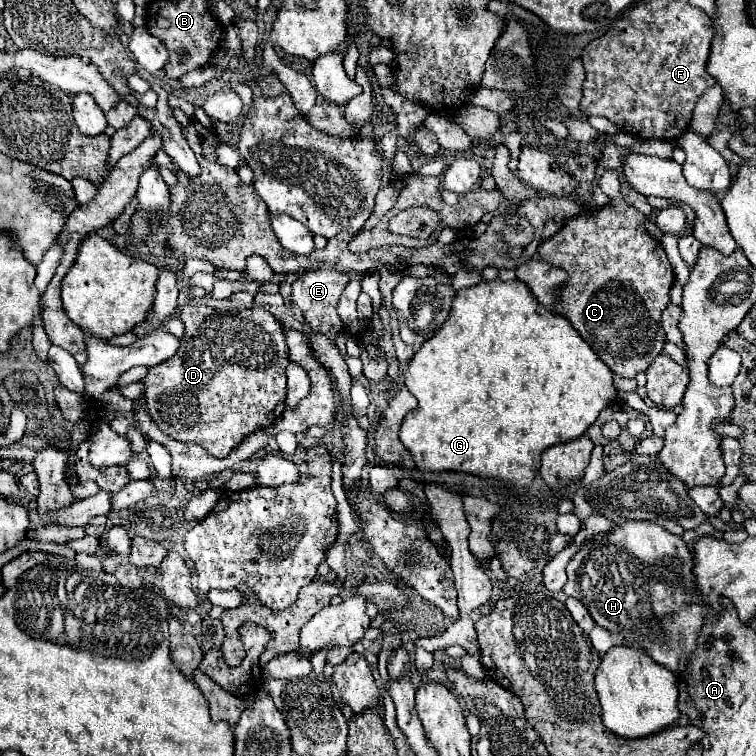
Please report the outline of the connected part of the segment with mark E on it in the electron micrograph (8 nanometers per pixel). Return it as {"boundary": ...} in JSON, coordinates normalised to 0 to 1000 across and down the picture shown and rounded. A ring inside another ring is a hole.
{"boundary":[[[422,353],[401,361],[385,378],[385,397],[392,406],[401,411],[403,425],[411,433],[411,438],[430,443],[440,454],[446,451],[446,443],[456,438],[456,427],[451,425],[451,419],[446,414],[446,401],[454,390],[454,382],[456,382],[459,374],[462,374],[459,361],[433,356],[433,353]]]}

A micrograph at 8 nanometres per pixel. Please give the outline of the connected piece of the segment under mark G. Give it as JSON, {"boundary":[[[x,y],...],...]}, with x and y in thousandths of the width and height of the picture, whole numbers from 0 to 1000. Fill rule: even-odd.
{"boundary":[[[652,369],[652,372],[636,372],[634,377],[626,377],[626,380],[607,382],[599,396],[599,406],[597,406],[591,425],[544,472],[538,491],[536,491],[536,509],[552,525],[554,536],[552,536],[552,541],[546,541],[536,549],[528,578],[533,581],[536,591],[546,599],[549,615],[554,620],[573,620],[573,623],[599,620],[599,623],[618,623],[618,626],[628,626],[628,628],[639,628],[639,631],[657,631],[657,634],[668,636],[671,642],[676,642],[681,647],[681,652],[687,652],[687,655],[692,655],[694,647],[702,642],[702,636],[713,620],[713,604],[724,591],[747,586],[747,583],[755,583],[755,581],[763,581],[766,575],[771,575],[779,567],[779,562],[787,560],[792,546],[816,528],[811,491],[792,475],[792,470],[787,464],[782,464],[782,459],[769,448],[769,443],[758,435],[758,430],[753,425],[747,425],[742,417],[731,417],[729,411],[724,411],[710,396],[705,396],[702,382],[687,369],[681,369],[681,372],[655,372]]]}

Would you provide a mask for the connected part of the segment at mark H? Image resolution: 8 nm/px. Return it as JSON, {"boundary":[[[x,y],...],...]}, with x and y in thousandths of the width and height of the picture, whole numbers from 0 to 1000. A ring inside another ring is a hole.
{"boundary":[[[824,689],[816,700],[808,700],[798,713],[771,721],[750,747],[753,769],[745,776],[747,787],[763,790],[779,806],[784,821],[816,840],[843,858],[851,858],[869,877],[885,888],[903,890],[911,866],[922,856],[922,843],[930,829],[930,795],[917,776],[917,734],[898,708],[890,708],[858,689]]]}

